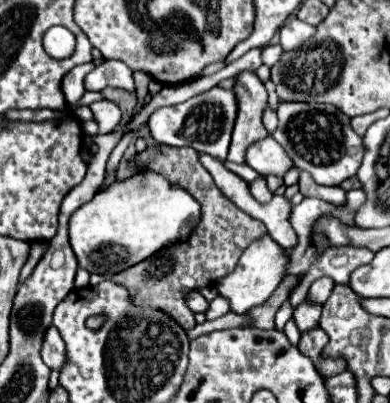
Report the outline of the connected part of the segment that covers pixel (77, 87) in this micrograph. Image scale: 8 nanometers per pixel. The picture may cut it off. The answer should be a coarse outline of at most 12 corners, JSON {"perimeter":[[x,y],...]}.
{"perimeter":[[92,63],[74,67],[64,77],[62,87],[68,103],[82,97],[84,77]]}

